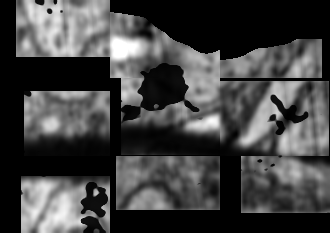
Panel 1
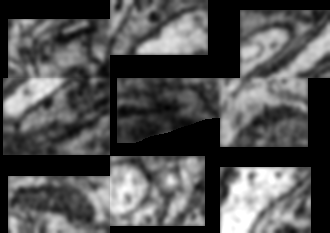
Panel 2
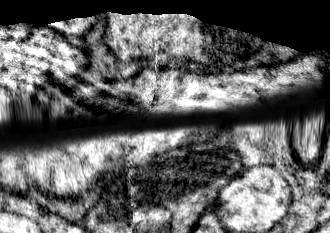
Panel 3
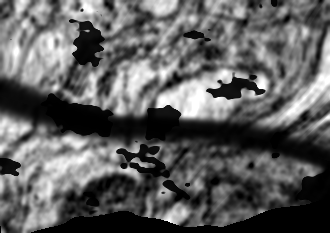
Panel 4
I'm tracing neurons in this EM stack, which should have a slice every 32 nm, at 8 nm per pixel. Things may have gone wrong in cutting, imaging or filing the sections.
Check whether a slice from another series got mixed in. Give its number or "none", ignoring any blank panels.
3

